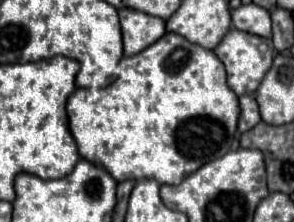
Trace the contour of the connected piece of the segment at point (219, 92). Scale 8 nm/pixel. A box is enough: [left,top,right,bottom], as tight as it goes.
[66,34,238,184]

